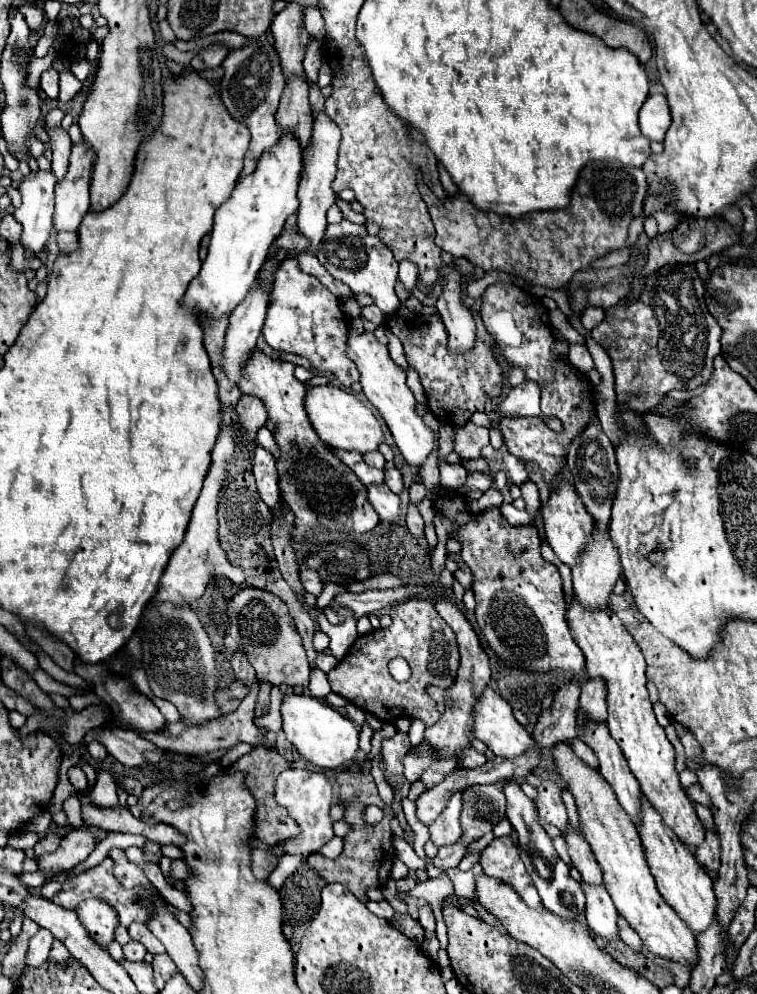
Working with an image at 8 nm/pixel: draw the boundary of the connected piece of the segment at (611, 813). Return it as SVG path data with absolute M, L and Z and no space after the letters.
M566 742L554 746L554 760L564 782L568 782L568 790L576 798L584 838L592 846L592 852L604 874L604 886L620 916L624 916L632 930L642 938L646 950L692 970L698 964L698 942L660 896L646 862L640 834L632 820L628 820L628 814L620 808L610 784L598 772L592 772L592 768L588 768L580 758L576 758Z

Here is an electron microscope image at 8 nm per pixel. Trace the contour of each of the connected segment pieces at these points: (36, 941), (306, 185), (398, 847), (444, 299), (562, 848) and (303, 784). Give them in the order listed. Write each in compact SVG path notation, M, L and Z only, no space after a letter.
M40 928L40 930L36 932L36 936L32 936L32 940L30 940L30 944L28 944L26 964L28 964L28 966L40 966L40 964L48 958L52 940L54 940L54 936L52 936L48 930Z
M318 112L316 120L314 120L312 142L304 150L304 154L306 154L306 168L304 168L304 174L302 174L302 180L300 180L300 188L298 188L298 200L300 200L298 232L304 238L308 238L310 246L308 246L306 252L310 252L310 254L316 254L320 242L324 240L324 232L326 232L326 226L328 226L326 212L336 200L334 190L332 190L332 180L336 176L338 144L340 144L340 130L336 128L336 124L332 124L332 120L328 120L328 116L324 116L324 112Z
M394 836L394 850L396 850L396 858L400 858L408 868L412 870L424 870L426 864L424 860L420 860L414 852L414 848L400 836Z
M456 260L456 268L444 276L444 290L436 302L438 314L448 332L450 354L464 356L474 350L476 344L476 324L472 310L462 302L462 274L472 272L474 266L468 260Z
M558 836L552 839L555 850L560 858L569 866L572 866L570 856L568 854L567 844L562 836Z
M288 768L280 772L276 778L276 788L274 788L276 802L288 810L288 816L300 826L300 834L282 840L282 850L284 854L300 854L300 856L310 856L320 850L326 842L332 840L332 820L330 820L330 806L334 800L334 786L328 780L324 772L316 772L310 768Z

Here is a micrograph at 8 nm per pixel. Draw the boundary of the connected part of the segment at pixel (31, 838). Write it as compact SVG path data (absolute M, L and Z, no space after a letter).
M24 832L24 834L18 834L18 836L10 836L8 844L14 846L14 848L25 850L33 848L38 840L40 840L40 834L36 834L36 832Z

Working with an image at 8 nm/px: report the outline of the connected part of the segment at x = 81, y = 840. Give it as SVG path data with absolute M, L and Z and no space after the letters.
M88 826L76 828L62 838L60 848L56 852L50 852L48 856L42 856L38 860L40 870L44 870L50 876L56 876L58 872L66 872L74 868L78 862L86 860L94 848L96 848L96 838L92 830Z

